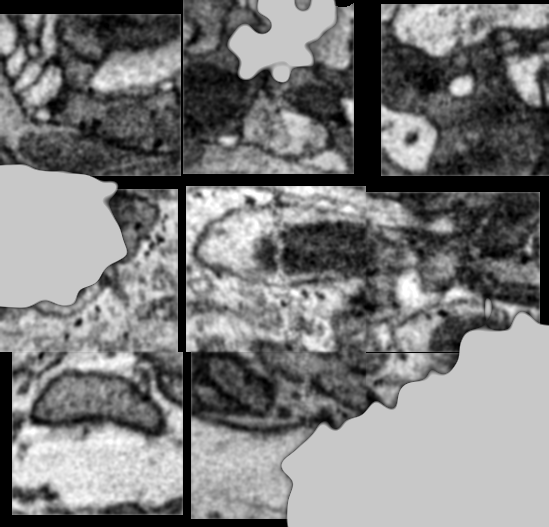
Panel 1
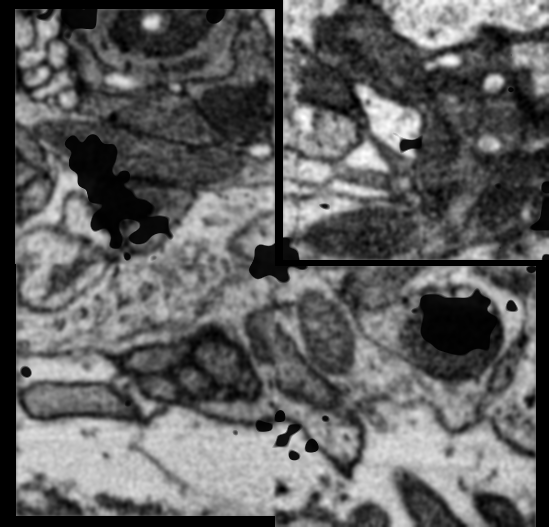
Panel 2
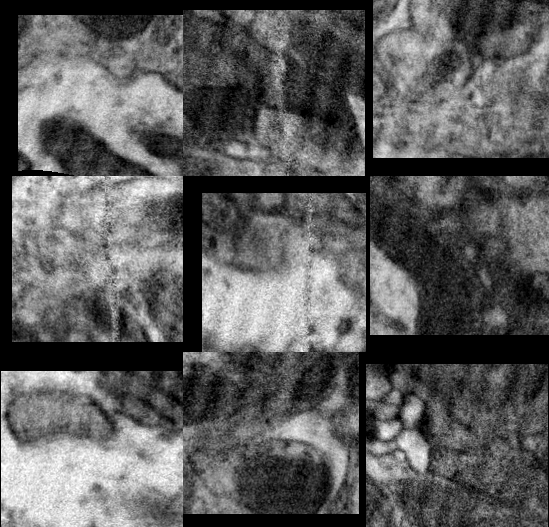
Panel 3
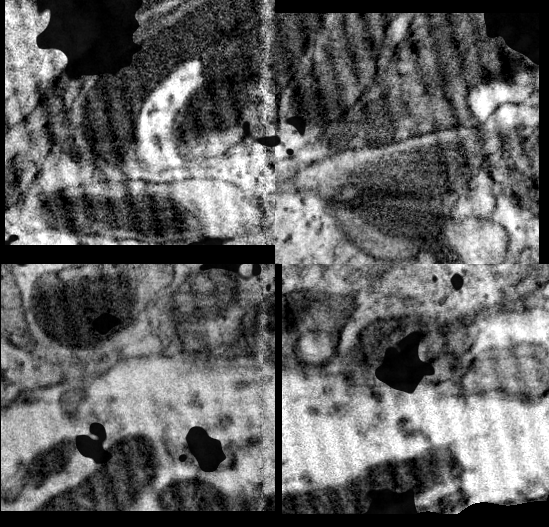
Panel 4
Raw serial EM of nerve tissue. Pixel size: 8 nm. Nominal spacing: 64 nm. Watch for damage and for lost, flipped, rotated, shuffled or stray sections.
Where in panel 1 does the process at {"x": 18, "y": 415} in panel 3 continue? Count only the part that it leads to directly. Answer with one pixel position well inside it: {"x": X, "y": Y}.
{"x": 67, "y": 398}

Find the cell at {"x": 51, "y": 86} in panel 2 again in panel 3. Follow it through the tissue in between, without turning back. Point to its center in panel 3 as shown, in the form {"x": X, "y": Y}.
{"x": 378, "y": 447}

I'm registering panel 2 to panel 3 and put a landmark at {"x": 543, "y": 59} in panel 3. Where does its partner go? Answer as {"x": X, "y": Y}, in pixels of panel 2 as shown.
{"x": 192, "y": 241}

